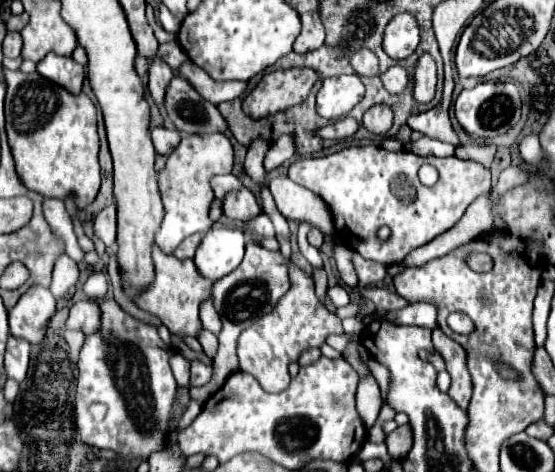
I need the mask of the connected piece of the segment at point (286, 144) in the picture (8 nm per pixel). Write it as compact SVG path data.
M283 135L283 137L279 137L279 139L269 147L269 151L267 151L265 161L263 161L265 171L269 173L269 171L271 171L273 167L277 167L279 163L287 161L289 155L295 155L295 143L293 143L293 139L291 139L289 135Z

